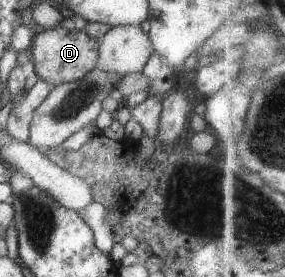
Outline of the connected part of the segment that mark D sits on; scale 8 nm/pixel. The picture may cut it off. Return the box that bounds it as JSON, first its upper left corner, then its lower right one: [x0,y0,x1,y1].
[28,26,99,86]

